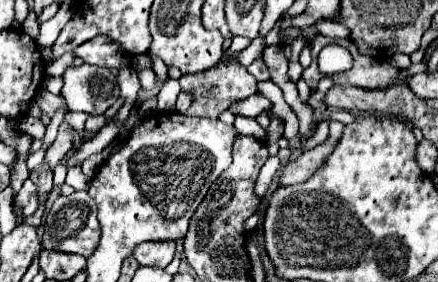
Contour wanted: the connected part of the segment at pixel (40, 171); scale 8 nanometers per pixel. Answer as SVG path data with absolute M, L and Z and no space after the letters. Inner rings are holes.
M43 161L43 163L41 163L41 165L37 165L35 169L31 169L29 179L35 183L37 193L39 193L39 201L43 203L43 195L45 195L47 191L51 191L51 189L53 189L53 183L51 183L53 173L51 173L49 163L47 163L47 161Z

